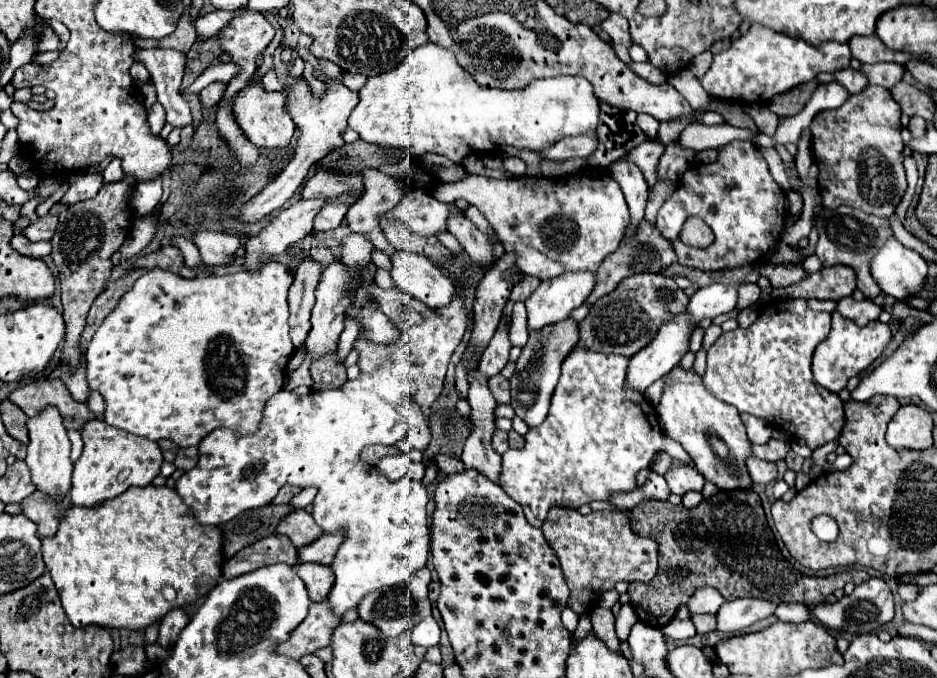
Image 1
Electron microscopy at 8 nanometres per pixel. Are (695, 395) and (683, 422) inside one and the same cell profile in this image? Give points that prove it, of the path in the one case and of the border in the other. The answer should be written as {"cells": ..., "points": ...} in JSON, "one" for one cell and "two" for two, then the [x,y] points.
{"cells":"one","points":[[686,409]]}

